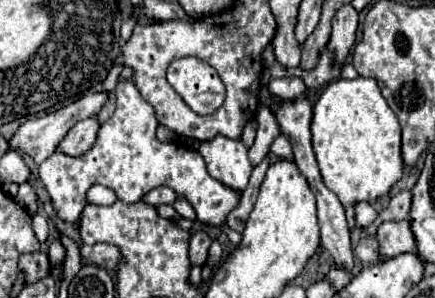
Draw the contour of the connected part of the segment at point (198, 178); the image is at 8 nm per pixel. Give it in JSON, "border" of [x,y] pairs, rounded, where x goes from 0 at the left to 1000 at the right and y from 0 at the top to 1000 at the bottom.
{"border":[[[301,272],[269,279],[269,366],[255,399],[228,433],[223,473],[186,527],[154,527],[122,513],[90,560],[90,594],[117,661],[131,728],[149,748],[177,742],[200,688],[195,648],[209,621],[232,614],[269,648],[283,681],[315,681],[347,634],[384,621],[402,634],[411,661],[425,661],[453,715],[453,742],[471,755],[513,755],[522,721],[549,688],[554,648],[503,614],[476,581],[471,540],[457,507],[425,500],[402,480],[366,480],[356,460],[361,399],[352,359],[320,319]]]}

